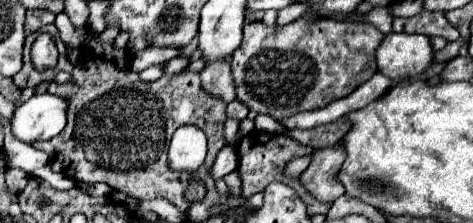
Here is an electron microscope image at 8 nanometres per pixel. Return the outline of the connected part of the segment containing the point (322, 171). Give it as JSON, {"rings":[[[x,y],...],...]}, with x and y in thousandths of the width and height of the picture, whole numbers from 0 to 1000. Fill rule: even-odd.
{"rings":[[[721,641],[704,650],[700,668],[674,668],[666,686],[666,722],[649,749],[649,767],[632,794],[636,821],[670,901],[704,910],[712,883],[729,865],[725,830],[712,821],[712,776],[729,722],[729,686]]]}

